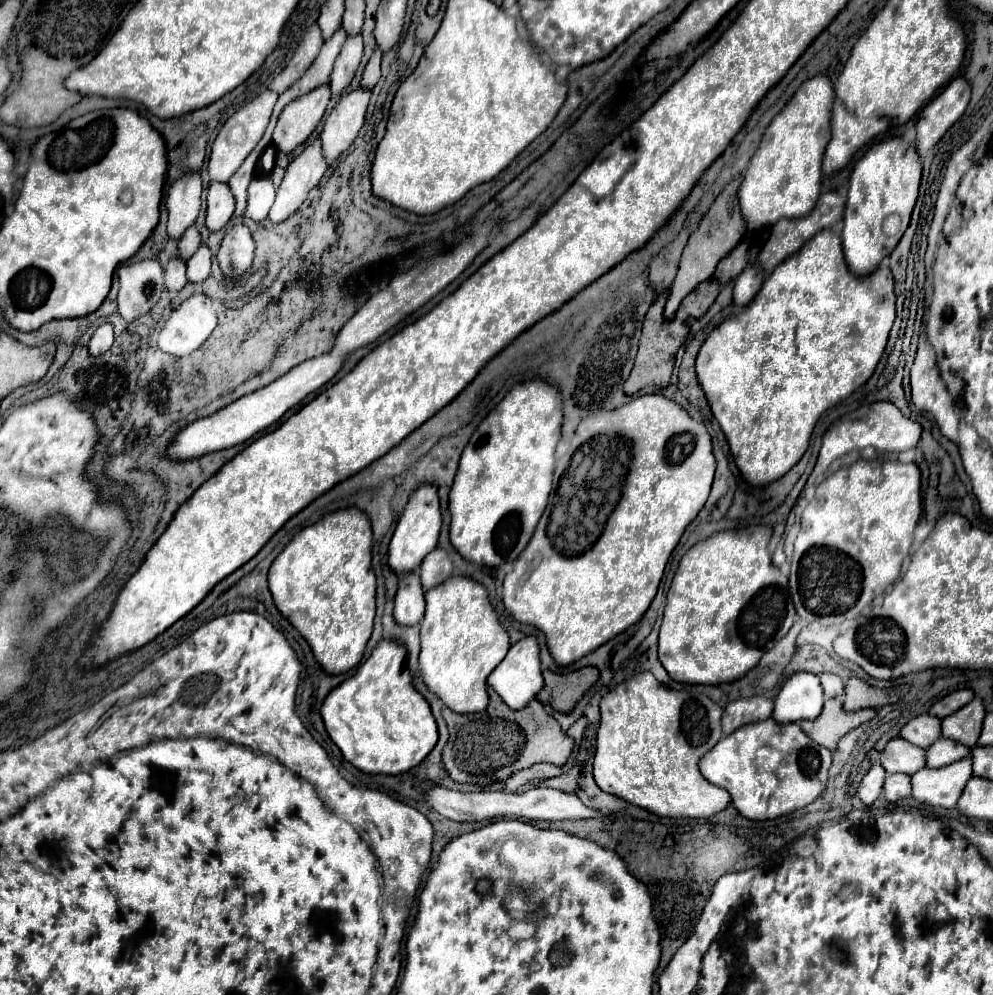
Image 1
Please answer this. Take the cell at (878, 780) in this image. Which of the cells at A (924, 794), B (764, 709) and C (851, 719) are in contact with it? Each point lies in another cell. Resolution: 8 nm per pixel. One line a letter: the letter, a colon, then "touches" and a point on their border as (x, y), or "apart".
A: apart
B: apart
C: apart

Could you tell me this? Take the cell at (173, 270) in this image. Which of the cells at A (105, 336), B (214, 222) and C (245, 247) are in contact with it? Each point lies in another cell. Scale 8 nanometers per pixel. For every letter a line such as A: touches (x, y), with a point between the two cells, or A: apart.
A: apart
B: apart
C: apart

